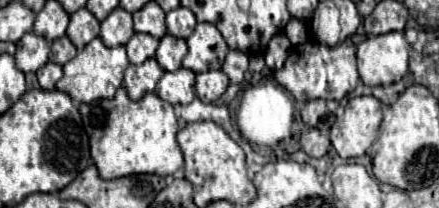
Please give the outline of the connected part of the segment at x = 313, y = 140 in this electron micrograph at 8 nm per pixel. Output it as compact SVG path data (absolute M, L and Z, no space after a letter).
M313 129L313 131L307 131L301 135L301 147L309 157L323 157L329 151L331 143L325 135L321 135L317 129Z

